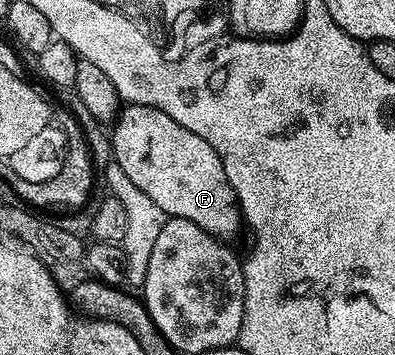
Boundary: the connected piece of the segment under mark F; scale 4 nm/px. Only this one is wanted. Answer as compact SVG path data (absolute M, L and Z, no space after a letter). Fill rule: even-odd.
M125 104L117 113L116 120L111 125L111 139L113 141L113 160L123 166L123 174L147 194L147 198L152 198L159 210L165 212L166 217L175 220L186 220L195 222L207 234L217 237L226 242L232 241L232 236L237 236L243 232L243 217L241 208L237 204L237 195L227 182L227 173L223 170L223 162L219 154L199 134L191 134L187 126L179 126L171 114L163 114L163 110L155 110L155 106L143 106L142 104Z

